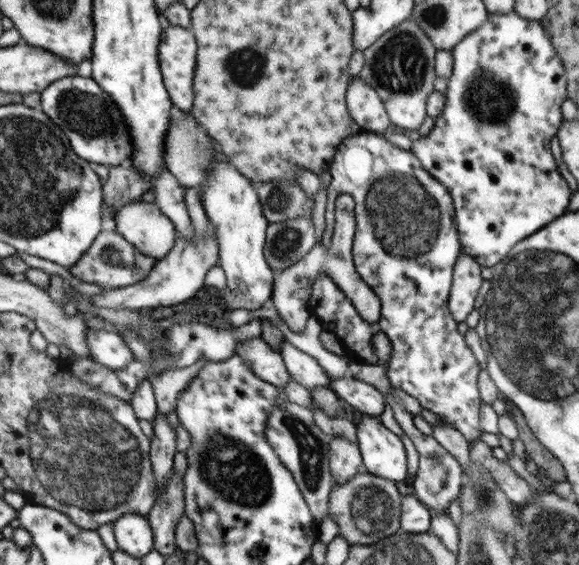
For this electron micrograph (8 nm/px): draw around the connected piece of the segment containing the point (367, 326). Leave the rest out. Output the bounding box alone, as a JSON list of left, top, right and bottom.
[307,130,483,445]

